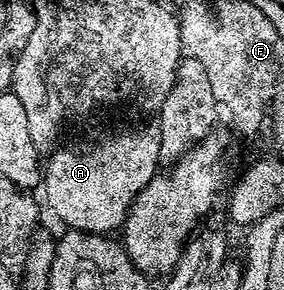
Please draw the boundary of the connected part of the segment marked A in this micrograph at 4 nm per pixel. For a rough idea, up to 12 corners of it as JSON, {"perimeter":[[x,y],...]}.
{"perimeter":[[159,128],[61,144],[42,169],[69,230],[119,230],[158,172]]}

